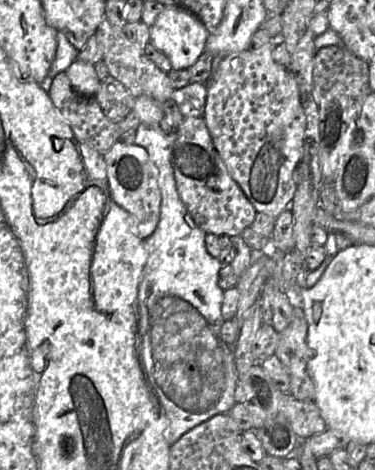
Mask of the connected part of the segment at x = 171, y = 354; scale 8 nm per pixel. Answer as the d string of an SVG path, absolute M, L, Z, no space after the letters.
M140 123L134 145L143 147L158 169L161 192L160 218L154 232L144 240L148 252L147 263L138 289L138 328L142 340L143 370L149 386L156 394L167 418L166 439L172 446L192 428L219 414L228 413L236 404L237 372L234 347L221 338L224 290L218 285L221 264L211 256L205 245L206 233L197 227L177 192L171 151L175 133L166 134L160 127Z

